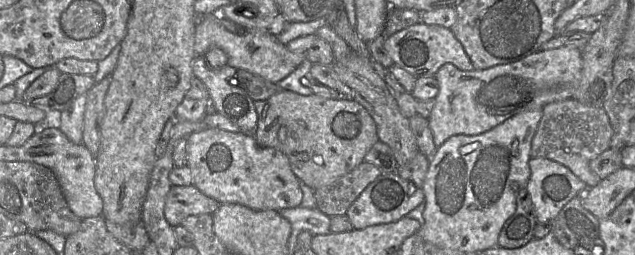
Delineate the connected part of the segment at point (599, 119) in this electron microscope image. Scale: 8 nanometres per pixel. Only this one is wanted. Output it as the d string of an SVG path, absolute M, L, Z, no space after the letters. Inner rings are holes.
M574 98L556 101L542 107L542 117L531 144L532 158L546 158L570 169L588 187L600 182L590 169L590 162L610 149L613 128L603 108L596 108Z

